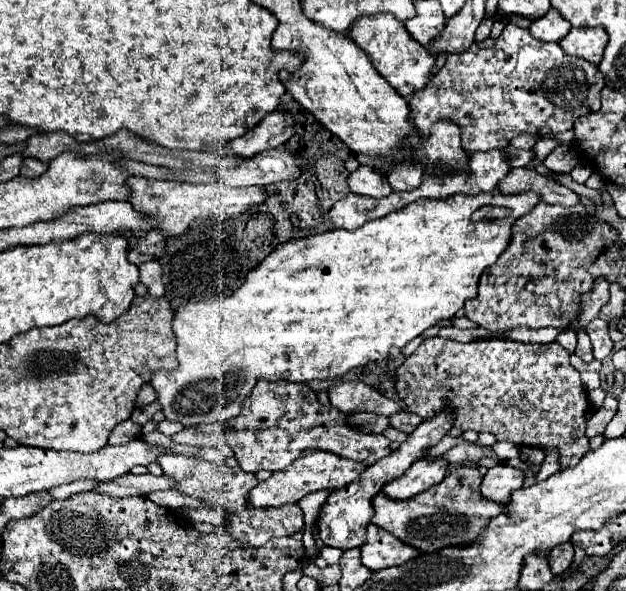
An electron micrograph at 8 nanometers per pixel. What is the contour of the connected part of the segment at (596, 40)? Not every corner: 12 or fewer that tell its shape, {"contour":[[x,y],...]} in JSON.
{"contour":[[573,27],[559,41],[567,55],[599,65],[607,45],[603,27]]}

